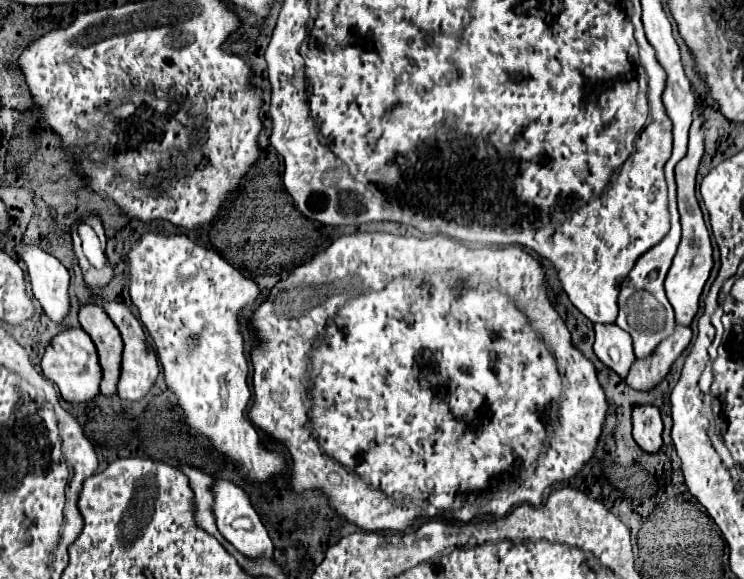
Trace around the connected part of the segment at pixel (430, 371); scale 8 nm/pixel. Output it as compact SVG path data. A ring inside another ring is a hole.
M388 232L340 235L326 249L318 251L316 257L296 267L294 271L290 271L286 279L278 281L270 289L268 297L258 305L258 309L250 313L248 329L254 331L258 339L258 345L250 349L250 359L254 367L254 375L252 375L254 403L250 409L250 421L258 425L270 439L274 439L276 443L288 449L292 459L292 473L290 473L292 491L296 493L302 493L308 489L322 491L328 499L328 505L342 519L360 527L362 531L400 531L402 533L422 517L444 517L442 513L448 513L448 511L454 513L454 515L448 515L448 521L454 519L454 521L468 523L478 515L502 517L510 513L514 505L520 505L520 503L530 503L538 507L548 487L576 477L586 467L586 463L594 457L594 449L598 445L598 437L602 433L606 411L608 411L606 395L598 383L594 363L586 359L572 345L572 337L560 321L550 323L552 327L540 329L542 335L536 333L538 331L534 329L536 311L552 311L550 309L552 305L546 299L544 267L528 251L516 245L506 249L488 249L484 244L478 244L478 241L460 241L441 234L426 239L404 236L390 235ZM506 293L512 293L512 297L520 301L520 307ZM304 373L308 373L306 397L304 397ZM308 419L310 419L312 431L308 429ZM320 449L340 465L334 465L332 461L328 461L328 457L324 457Z

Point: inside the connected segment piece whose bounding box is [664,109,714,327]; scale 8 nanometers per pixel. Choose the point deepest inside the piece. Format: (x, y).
(691, 266)

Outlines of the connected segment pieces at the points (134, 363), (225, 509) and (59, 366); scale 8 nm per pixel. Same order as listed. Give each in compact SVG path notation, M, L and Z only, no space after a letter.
M104 299L104 311L114 321L114 325L118 327L118 331L122 333L122 339L124 339L124 357L122 357L122 373L120 373L120 381L118 381L118 395L120 395L120 399L140 401L152 389L152 385L156 383L156 377L160 373L156 353L150 351L142 323L132 315L132 311L126 305Z
M216 479L212 489L214 489L212 509L214 509L220 533L246 557L272 557L272 541L270 541L268 531L262 525L258 513L254 511L248 495L238 485L234 485L230 481L222 481L222 479Z
M66 329L52 339L50 347L42 357L42 371L46 379L58 385L62 399L68 403L86 403L100 395L102 367L98 363L98 355L92 339L82 329Z

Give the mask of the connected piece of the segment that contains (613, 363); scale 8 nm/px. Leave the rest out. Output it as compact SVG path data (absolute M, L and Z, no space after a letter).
M594 325L594 331L594 353L606 367L626 379L632 363L636 361L632 351L632 339L618 325Z

